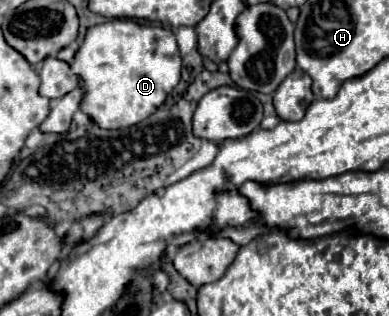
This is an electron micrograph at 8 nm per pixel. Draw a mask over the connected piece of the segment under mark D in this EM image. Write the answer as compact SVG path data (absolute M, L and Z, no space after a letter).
M109 20L87 30L85 40L71 62L71 70L81 78L83 100L79 110L85 112L101 128L127 128L143 122L163 104L167 94L181 78L181 56L173 30L137 24L135 20Z

